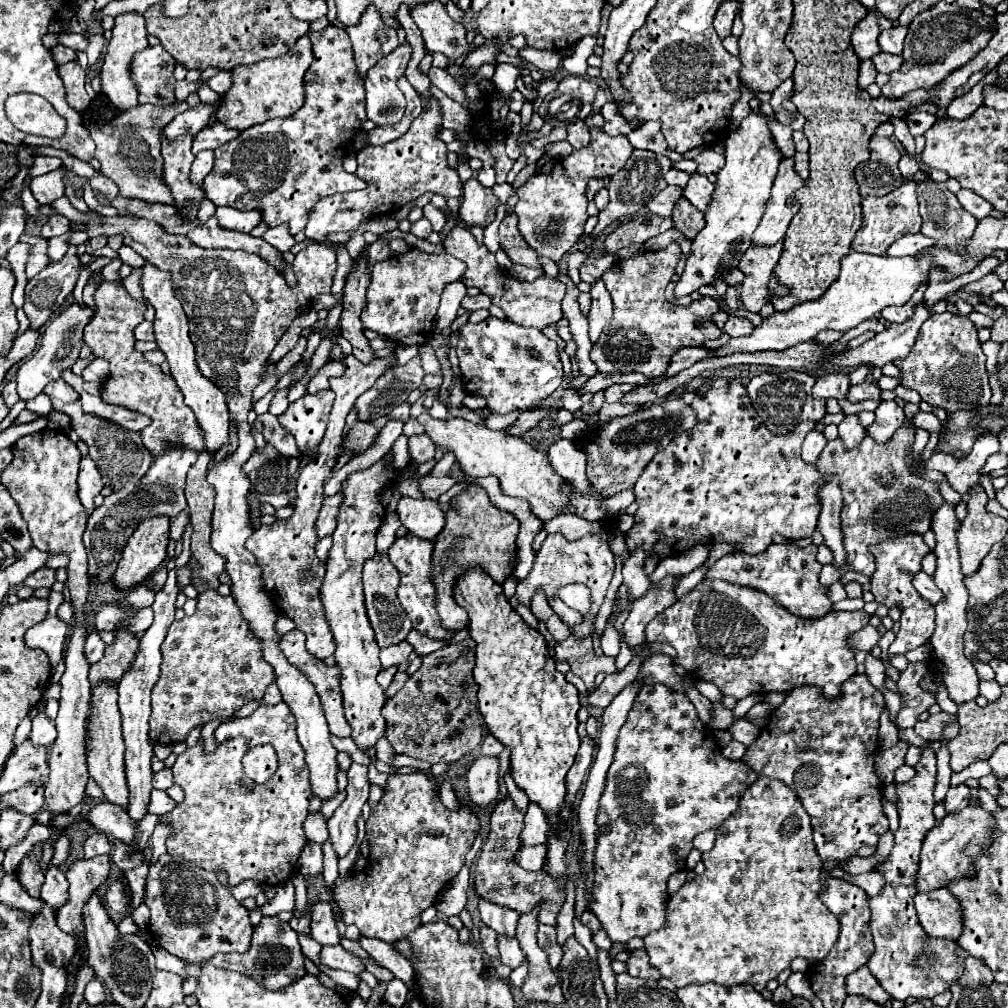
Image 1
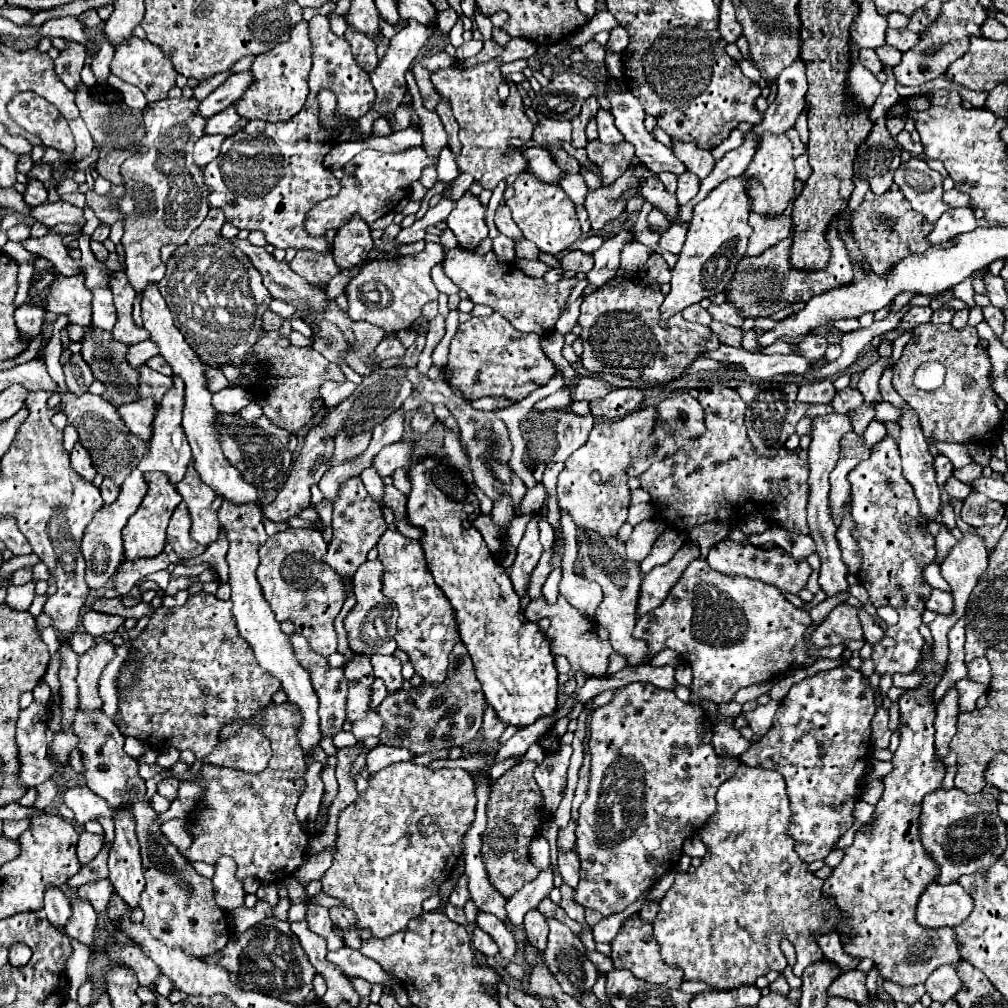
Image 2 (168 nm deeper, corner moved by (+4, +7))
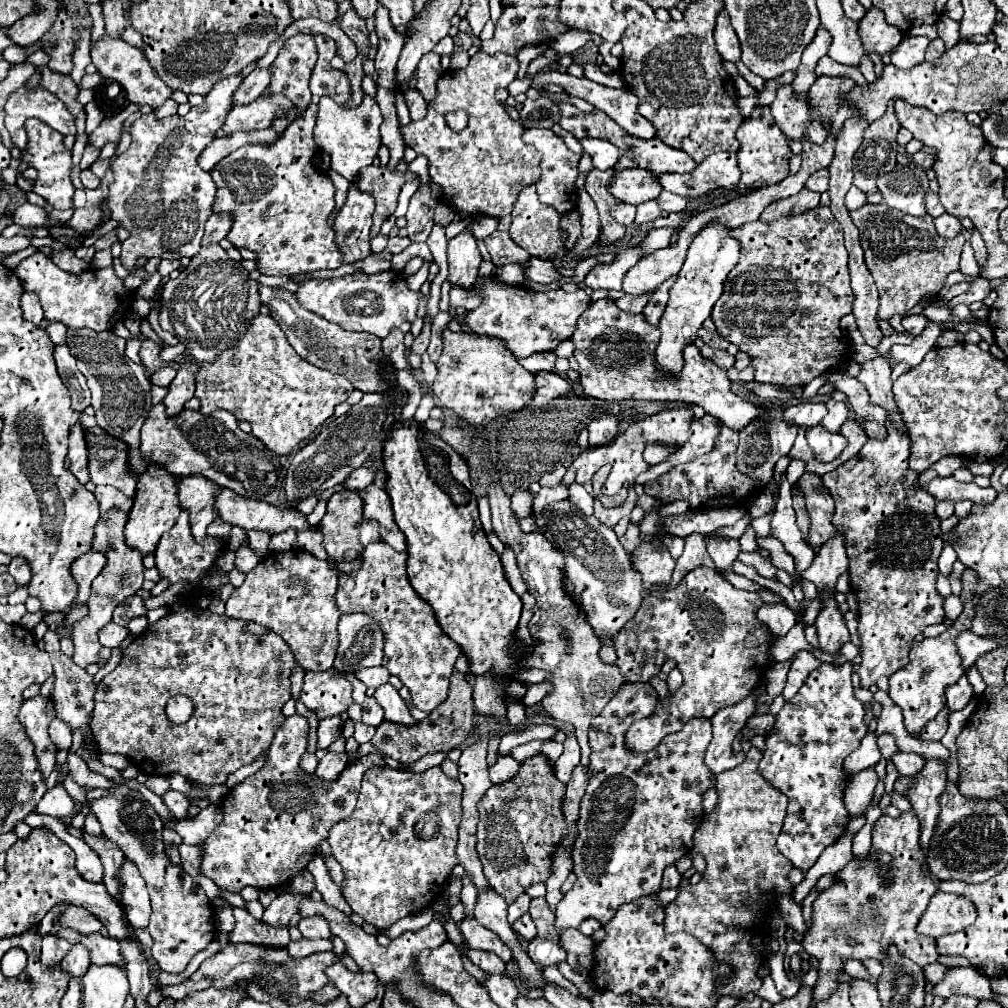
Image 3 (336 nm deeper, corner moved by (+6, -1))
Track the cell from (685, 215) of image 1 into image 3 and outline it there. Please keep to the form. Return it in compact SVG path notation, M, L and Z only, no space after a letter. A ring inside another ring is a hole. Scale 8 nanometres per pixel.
M628 168L614 174L608 190L616 200L638 206L646 200L654 200L662 192L662 186L654 174L640 168Z

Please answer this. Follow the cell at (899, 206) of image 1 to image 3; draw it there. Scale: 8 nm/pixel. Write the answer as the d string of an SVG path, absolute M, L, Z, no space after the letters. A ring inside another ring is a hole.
M864 204L862 208L850 212L854 224L860 230L860 242L866 256L866 266L880 292L878 318L888 320L892 314L906 314L926 296L936 296L950 272L958 270L964 236L942 238L934 228L934 218L926 214L924 218L908 216L900 210L880 204Z

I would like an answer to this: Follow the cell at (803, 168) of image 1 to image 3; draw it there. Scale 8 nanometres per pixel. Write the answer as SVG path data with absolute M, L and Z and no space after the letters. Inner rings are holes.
M824 168L824 170L818 170L814 176L810 176L808 178L808 182L806 182L806 188L810 188L810 190L814 190L814 192L826 192L828 190L828 170Z

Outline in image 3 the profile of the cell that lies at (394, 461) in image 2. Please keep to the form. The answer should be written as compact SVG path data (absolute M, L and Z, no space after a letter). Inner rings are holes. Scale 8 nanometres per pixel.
M356 468L350 472L350 476L342 482L342 486L350 492L356 492L356 490L364 490L366 486L370 486L374 482L374 472L376 470L370 470L370 468Z

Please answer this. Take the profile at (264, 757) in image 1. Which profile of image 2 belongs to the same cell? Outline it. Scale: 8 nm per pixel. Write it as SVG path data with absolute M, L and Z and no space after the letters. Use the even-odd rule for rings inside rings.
M198 592L190 596L184 606L160 606L152 614L146 630L130 644L140 652L142 664L138 682L120 696L120 732L124 736L140 738L156 750L170 746L178 750L192 750L196 758L208 764L230 766L256 774L268 766L268 760L272 756L270 740L258 728L242 728L238 734L226 738L224 742L218 742L218 734L224 724L230 724L236 718L242 718L246 726L250 726L250 716L256 714L260 706L272 702L272 694L280 690L280 682L258 666L252 646L238 634L230 608L230 600L220 600L214 594Z

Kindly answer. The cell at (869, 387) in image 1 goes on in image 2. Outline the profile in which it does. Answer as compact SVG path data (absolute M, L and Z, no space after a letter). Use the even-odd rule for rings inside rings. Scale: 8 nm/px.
M844 388L840 392L836 392L834 400L832 400L832 406L838 414L846 414L848 410L856 410L864 404L864 398L860 394L860 390L856 388Z

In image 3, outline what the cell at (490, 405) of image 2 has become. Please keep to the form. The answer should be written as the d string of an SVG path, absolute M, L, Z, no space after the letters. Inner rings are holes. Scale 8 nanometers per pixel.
M534 372L536 376L536 398L534 398L534 410L544 408L550 400L560 398L572 390L570 382L556 372Z

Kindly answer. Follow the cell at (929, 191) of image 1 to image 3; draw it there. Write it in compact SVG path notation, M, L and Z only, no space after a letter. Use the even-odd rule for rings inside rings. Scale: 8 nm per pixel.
M896 164L892 172L878 178L878 192L882 200L896 210L902 210L912 216L924 216L924 194L930 190L926 170L916 164Z

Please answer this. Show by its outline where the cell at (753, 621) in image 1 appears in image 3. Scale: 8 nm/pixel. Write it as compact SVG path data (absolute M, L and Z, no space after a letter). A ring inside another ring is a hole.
M698 566L688 572L674 590L656 590L642 600L634 618L630 618L630 622L626 622L626 628L622 628L622 632L618 632L618 636L614 636L612 640L618 656L616 666L620 668L626 682L648 682L648 678L660 672L664 660L672 658L684 676L684 684L680 686L680 690L670 694L670 706L656 706L650 722L634 722L628 728L626 746L630 748L630 752L650 752L660 744L664 736L678 732L690 718L714 716L714 712L718 712L720 708L736 704L754 690L760 683L760 672L764 672L768 666L768 652L774 642L768 626L756 620L756 610L760 608L760 604L762 600L756 592L734 588L728 580L722 578L718 570L706 566Z

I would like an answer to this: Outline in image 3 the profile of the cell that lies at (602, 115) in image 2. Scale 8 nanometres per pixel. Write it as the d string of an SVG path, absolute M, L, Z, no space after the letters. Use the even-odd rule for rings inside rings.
M586 138L586 140L580 140L580 144L584 154L592 158L594 168L598 170L614 168L618 160L618 148L614 148L614 144L610 144L608 140L598 140L598 138Z

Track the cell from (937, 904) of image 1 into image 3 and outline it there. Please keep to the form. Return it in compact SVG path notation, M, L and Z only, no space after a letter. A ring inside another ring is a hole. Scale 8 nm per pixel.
M936 892L934 898L930 898L928 908L924 910L916 932L932 938L940 938L944 934L960 932L962 928L968 928L976 920L976 908L970 900L958 894L946 894Z

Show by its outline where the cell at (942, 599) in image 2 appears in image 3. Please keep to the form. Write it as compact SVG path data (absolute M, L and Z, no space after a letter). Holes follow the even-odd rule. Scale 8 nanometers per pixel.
M962 632L962 636L958 636L956 640L958 640L958 650L962 656L964 668L972 666L978 656L982 656L982 654L986 654L998 646L998 642L994 638L974 636L972 632Z

